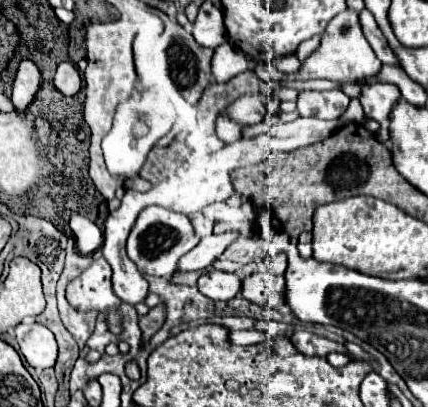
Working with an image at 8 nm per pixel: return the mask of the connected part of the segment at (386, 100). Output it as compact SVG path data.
M373 83L365 85L361 89L361 105L367 117L387 123L389 121L389 109L395 105L395 101L401 97L397 85L391 83Z

